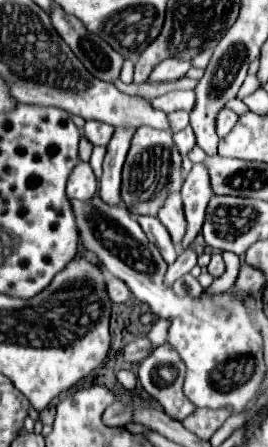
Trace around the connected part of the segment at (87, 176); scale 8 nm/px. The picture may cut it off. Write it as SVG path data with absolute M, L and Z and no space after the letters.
M79 162L69 176L67 182L67 198L69 200L89 200L89 196L97 194L97 180L89 164Z

